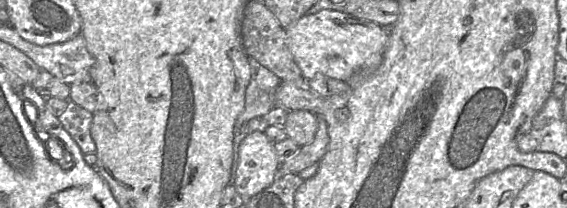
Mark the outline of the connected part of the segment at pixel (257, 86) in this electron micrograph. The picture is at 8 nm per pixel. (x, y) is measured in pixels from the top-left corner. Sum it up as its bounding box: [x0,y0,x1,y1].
[231,57,281,175]

